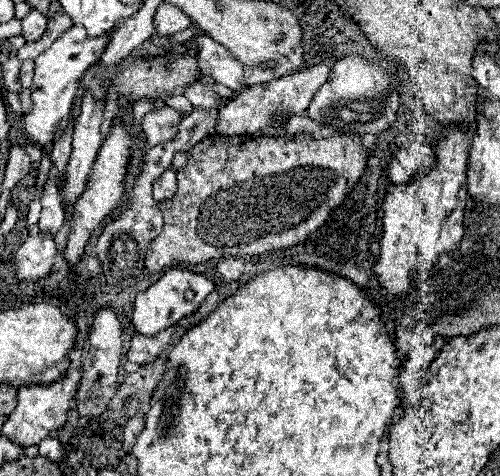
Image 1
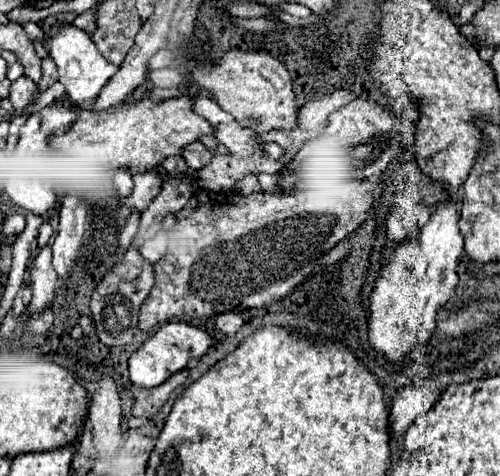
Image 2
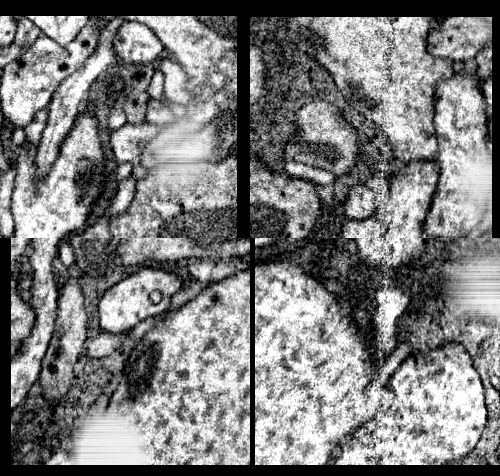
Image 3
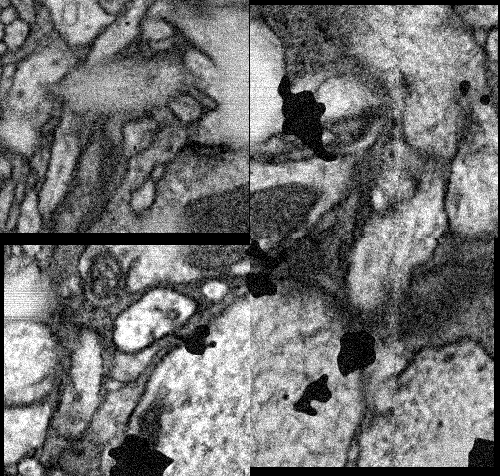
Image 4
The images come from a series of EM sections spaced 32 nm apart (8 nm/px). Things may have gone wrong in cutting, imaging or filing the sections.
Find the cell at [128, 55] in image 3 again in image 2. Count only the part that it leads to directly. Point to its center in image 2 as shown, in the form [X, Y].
[167, 78]

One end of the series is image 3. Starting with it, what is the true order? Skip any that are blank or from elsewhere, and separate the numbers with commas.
3, 1, 4, 2

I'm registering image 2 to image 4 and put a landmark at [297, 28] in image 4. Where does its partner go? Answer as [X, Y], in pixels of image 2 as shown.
[303, 58]

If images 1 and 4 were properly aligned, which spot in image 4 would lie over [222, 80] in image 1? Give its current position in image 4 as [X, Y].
[204, 90]

